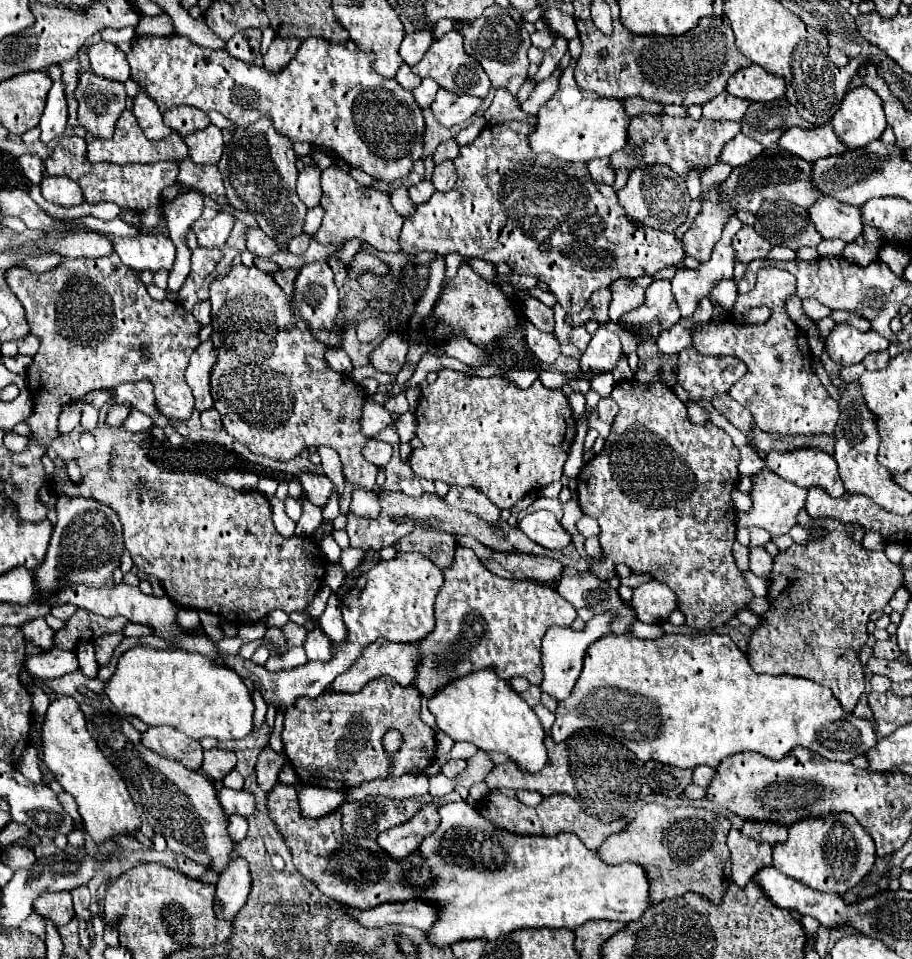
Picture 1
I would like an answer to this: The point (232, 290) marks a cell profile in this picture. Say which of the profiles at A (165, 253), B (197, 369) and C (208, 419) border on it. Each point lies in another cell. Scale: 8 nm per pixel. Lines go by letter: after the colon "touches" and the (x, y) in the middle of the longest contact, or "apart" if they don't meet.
A: apart
B: touches (210, 372)
C: touches (220, 416)

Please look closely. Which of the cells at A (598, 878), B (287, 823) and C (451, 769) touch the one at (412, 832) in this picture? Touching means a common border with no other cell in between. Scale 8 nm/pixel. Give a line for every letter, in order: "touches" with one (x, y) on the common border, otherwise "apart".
A: touches (432, 831)
B: touches (390, 855)
C: apart

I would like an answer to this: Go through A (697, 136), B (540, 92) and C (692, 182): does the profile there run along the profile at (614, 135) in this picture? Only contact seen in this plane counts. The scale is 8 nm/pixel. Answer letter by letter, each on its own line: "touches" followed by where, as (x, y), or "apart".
A: touches (626, 140)
B: touches (550, 97)
C: apart

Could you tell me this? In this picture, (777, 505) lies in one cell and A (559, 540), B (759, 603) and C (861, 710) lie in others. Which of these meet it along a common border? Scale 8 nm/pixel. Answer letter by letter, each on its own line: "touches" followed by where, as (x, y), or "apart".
A: apart
B: apart
C: apart

